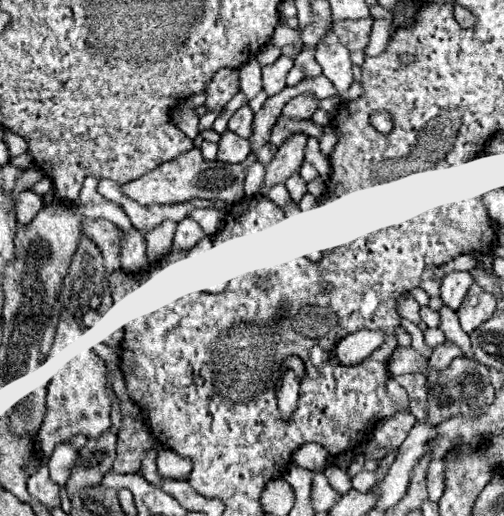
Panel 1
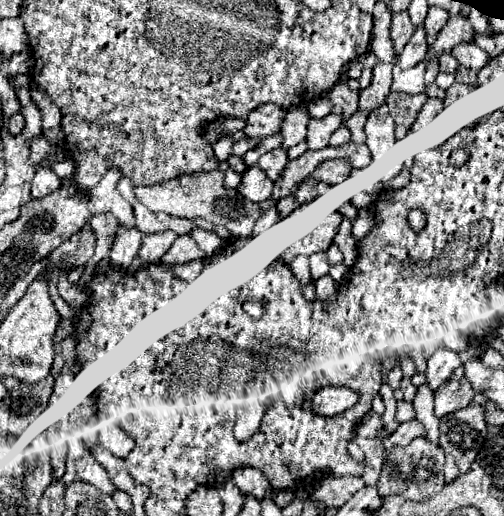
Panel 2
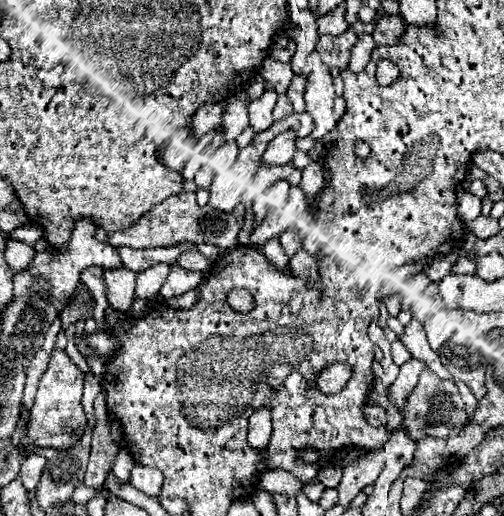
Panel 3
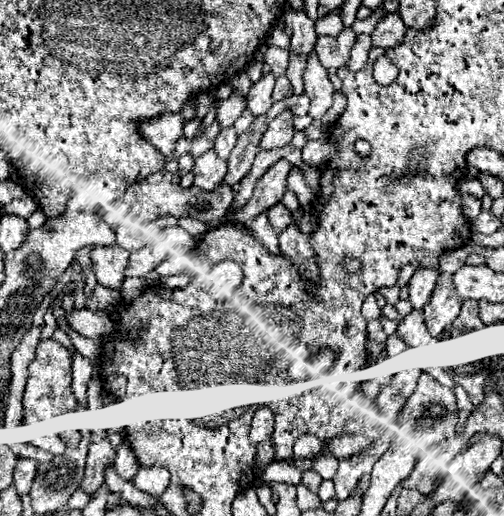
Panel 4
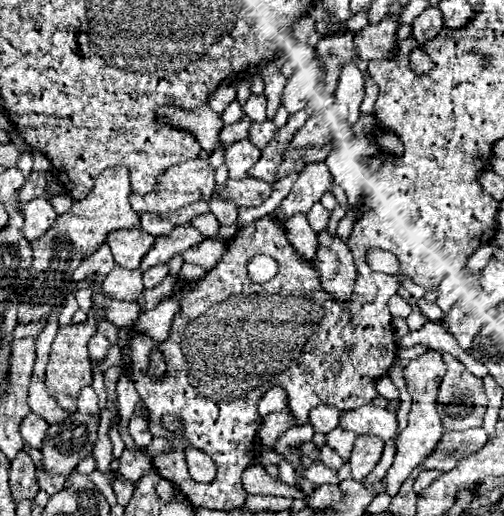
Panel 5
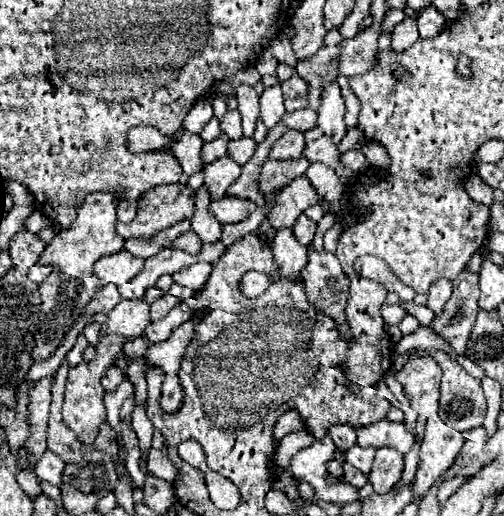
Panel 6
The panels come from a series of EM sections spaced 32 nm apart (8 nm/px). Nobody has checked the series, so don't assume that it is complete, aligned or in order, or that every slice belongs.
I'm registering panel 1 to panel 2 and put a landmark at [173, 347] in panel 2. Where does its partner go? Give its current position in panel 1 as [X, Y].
[202, 346]

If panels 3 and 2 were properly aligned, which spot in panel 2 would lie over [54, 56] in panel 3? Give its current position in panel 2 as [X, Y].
[120, 0]

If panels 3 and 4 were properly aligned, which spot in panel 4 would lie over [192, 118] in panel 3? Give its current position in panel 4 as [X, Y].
[189, 104]

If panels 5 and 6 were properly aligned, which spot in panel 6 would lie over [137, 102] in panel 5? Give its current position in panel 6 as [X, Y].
[114, 128]

